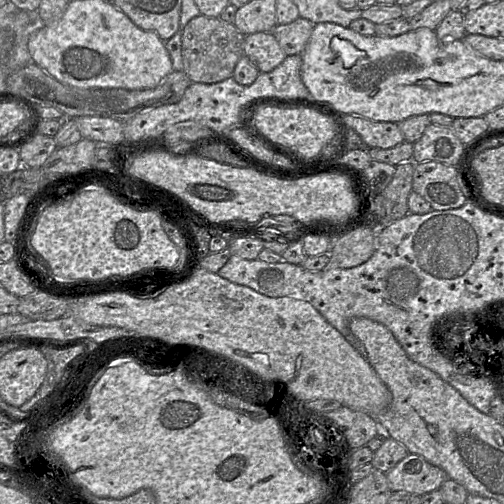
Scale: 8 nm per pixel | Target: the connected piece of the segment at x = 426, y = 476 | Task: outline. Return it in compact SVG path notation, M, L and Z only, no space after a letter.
M411 453L388 471L386 477L392 492L404 491L415 495L439 489L448 478L444 470Z

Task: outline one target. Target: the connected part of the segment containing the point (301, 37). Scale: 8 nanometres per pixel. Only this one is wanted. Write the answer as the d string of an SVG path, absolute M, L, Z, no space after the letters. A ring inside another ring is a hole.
M302 17L285 25L276 25L272 34L287 56L301 55L316 24Z

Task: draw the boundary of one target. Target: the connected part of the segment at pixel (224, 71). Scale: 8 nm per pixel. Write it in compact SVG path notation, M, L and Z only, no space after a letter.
M199 15L192 18L182 34L183 71L192 83L213 84L232 77L237 62L244 55L245 37L234 23L220 17Z

